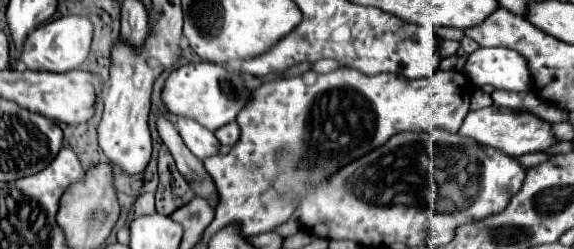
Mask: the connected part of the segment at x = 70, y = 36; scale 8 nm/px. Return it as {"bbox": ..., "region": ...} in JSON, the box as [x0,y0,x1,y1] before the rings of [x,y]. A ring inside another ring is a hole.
{"bbox":[20,16,94,72],"region":[[[62,16],[58,20],[46,22],[36,28],[28,42],[24,42],[24,50],[20,52],[20,62],[24,62],[30,70],[52,70],[52,72],[68,72],[78,68],[90,54],[90,44],[94,36],[94,26],[88,16]]]}

